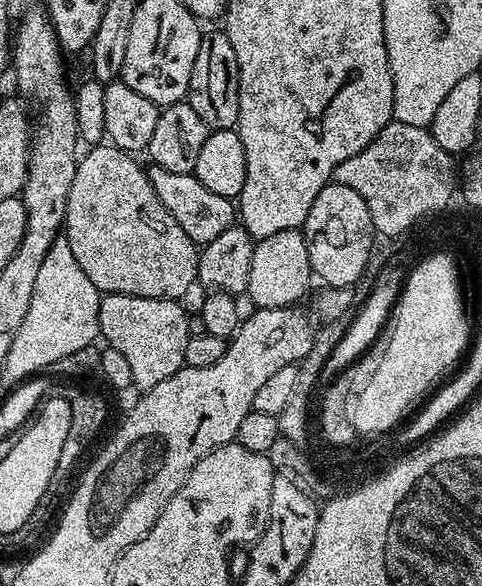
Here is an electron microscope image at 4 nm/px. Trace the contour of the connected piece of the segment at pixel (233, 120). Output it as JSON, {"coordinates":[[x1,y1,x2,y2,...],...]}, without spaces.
{"coordinates":[[224,31,218,33,203,32,200,51,196,51,196,63,192,63,192,79,188,83,185,100,204,119,207,130,232,129,238,124,240,111,240,79,238,78,238,64,236,63,236,50,232,47,232,39]]}

